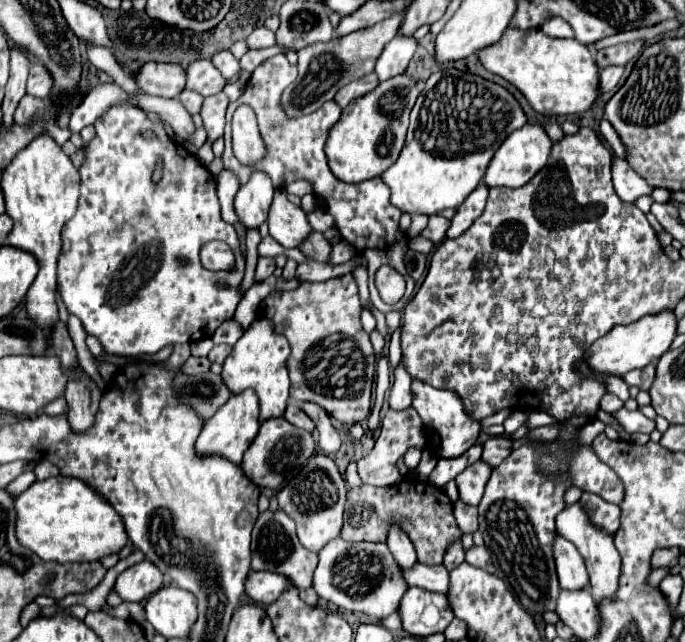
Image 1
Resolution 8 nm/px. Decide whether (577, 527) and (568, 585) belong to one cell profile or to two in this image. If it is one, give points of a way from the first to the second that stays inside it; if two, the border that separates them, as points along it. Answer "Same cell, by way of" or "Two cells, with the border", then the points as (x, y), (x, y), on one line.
Two cells, with the border (558, 534), (561, 535), (561, 537), (568, 539), (579, 550), (581, 557), (583, 557), (584, 559), (588, 571), (588, 576), (590, 577), (589, 587)

